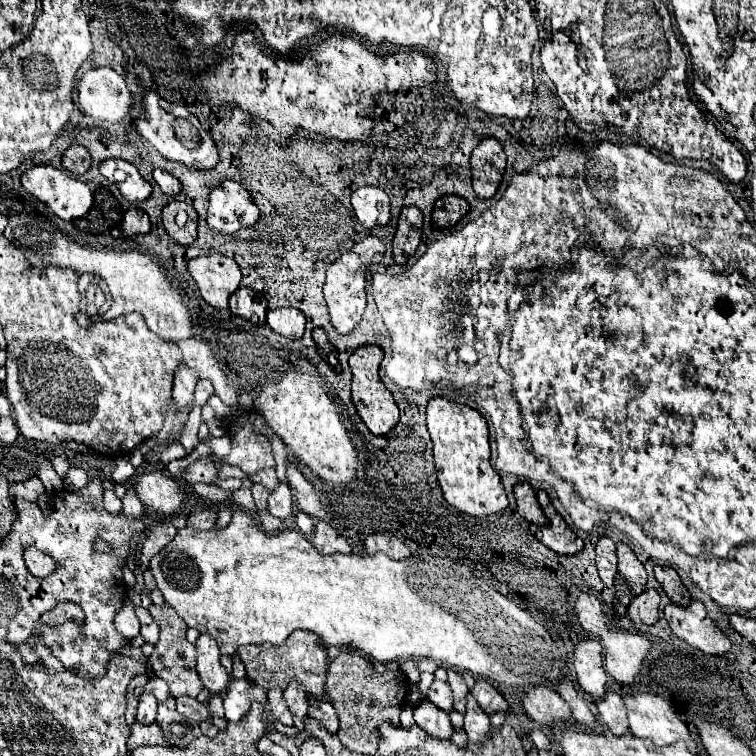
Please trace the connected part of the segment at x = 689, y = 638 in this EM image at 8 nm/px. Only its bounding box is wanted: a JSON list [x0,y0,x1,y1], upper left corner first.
[664,601,730,655]

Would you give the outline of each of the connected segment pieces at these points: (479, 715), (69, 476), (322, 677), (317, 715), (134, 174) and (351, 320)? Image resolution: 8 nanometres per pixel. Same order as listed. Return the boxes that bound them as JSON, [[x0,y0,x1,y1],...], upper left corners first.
[[464,693,490,743],[64,469,88,491],[236,631,328,697],[308,701,338,733],[100,159,152,203],[324,237,384,335]]

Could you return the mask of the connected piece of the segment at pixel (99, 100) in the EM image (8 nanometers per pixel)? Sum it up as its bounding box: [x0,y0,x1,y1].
[78,67,134,123]

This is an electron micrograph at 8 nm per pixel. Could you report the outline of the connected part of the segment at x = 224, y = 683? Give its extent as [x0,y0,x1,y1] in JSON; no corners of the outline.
[196,635,230,695]

